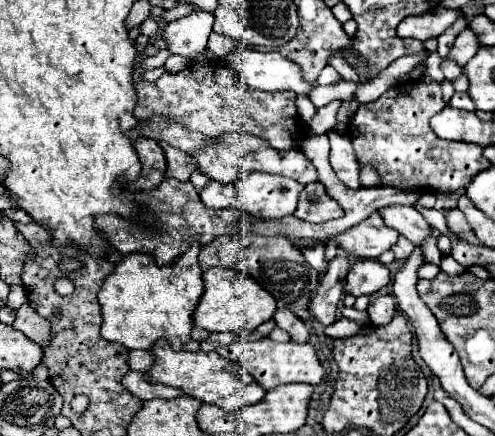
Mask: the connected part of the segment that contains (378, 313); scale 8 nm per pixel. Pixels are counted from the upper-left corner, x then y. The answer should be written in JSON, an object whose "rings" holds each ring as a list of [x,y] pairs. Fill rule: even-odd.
{"rings":[[[391,294],[375,296],[367,308],[371,324],[374,326],[388,324],[394,317],[395,306],[395,298]]]}

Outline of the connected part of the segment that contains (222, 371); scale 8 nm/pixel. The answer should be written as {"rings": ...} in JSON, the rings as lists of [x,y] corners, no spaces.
{"rings":[[[159,340],[151,346],[151,354],[155,356],[155,364],[145,372],[145,376],[155,384],[165,384],[179,388],[183,394],[197,398],[205,404],[215,404],[223,410],[235,410],[243,404],[255,404],[265,396],[265,390],[235,362],[227,362],[217,352],[175,352],[167,342]]]}

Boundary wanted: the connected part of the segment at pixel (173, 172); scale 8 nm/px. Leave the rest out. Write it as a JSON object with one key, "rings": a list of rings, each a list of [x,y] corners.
{"rings":[[[161,142],[159,144],[165,152],[165,160],[167,160],[167,170],[165,170],[165,176],[169,178],[175,178],[179,182],[187,182],[191,172],[195,170],[195,164],[189,162],[187,154],[183,154],[181,150],[175,150],[173,146],[169,146],[167,142]]]}

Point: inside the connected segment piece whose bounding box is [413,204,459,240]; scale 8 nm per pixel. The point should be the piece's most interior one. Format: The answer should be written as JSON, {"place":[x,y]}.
{"place":[435,218]}

